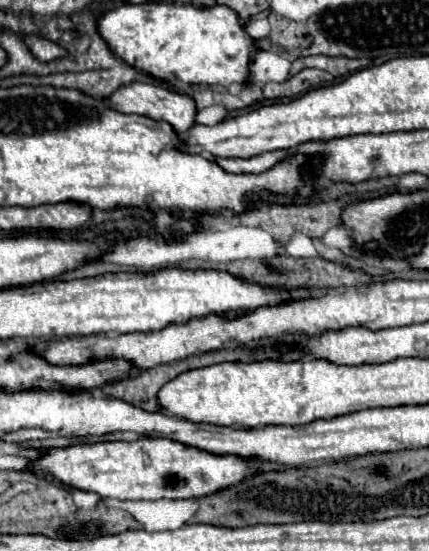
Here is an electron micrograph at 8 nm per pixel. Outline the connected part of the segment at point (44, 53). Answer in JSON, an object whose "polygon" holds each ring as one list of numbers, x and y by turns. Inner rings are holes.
{"polygon":[[27,36,25,42,31,48,31,52,43,62,65,56,65,50,61,46,57,46,57,44,53,44,53,42,49,42,49,40,43,40,43,38,37,38,37,36]]}

